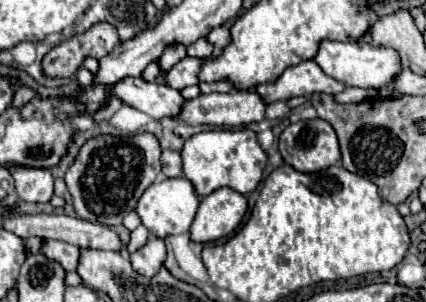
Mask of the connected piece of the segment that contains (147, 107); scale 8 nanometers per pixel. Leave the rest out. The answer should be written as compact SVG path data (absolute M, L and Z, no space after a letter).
M143 78L121 80L121 84L113 88L113 94L155 120L179 116L187 102L179 90L173 90L167 84L149 84Z

